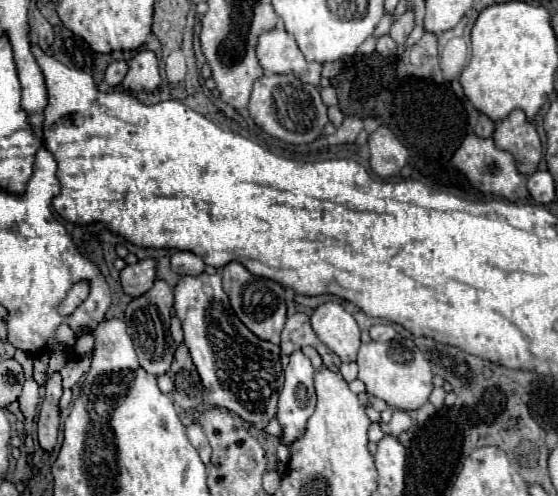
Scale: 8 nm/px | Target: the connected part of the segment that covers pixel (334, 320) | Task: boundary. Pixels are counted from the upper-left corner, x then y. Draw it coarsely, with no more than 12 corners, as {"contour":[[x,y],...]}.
{"contour":[[340,303],[312,313],[318,339],[342,361],[362,345],[356,319]]}

